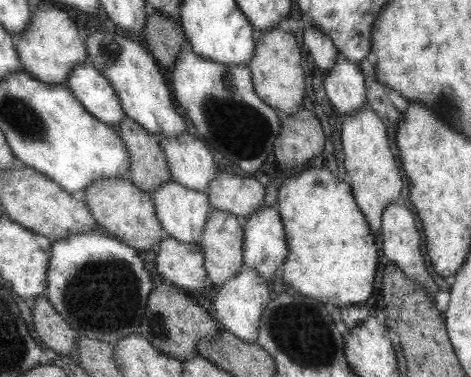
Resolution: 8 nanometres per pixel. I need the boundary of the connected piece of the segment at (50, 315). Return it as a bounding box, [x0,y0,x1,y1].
[31,298,77,356]

